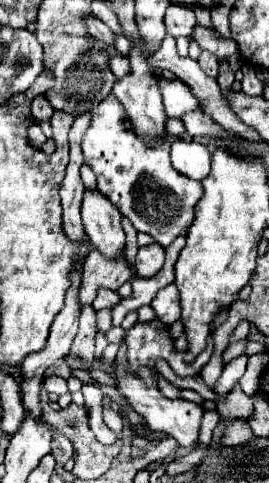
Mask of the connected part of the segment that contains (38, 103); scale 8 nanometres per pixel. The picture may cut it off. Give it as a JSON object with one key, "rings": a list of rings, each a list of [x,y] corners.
{"rings":[[[40,94],[32,100],[32,116],[36,122],[42,122],[42,120],[50,120],[54,108],[50,108],[50,104],[46,104],[46,96]]]}

